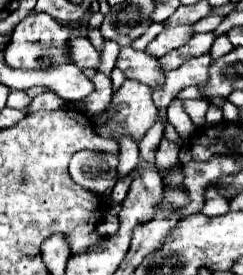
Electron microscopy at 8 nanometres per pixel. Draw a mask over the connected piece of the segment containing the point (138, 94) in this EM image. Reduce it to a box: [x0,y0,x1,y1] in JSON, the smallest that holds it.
[96,80,158,140]

